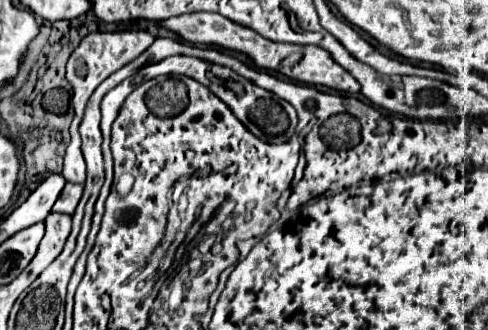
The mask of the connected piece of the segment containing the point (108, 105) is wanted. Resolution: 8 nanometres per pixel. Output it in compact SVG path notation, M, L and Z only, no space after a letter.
M116 89L108 91L108 95L104 95L104 99L102 99L102 154L105 163L105 181L100 190L100 193L102 193L104 185L108 183L108 195L110 194L110 189L112 187L114 178L114 162L110 149L111 127L112 123L114 123L114 119L118 117L118 111L120 111L120 107L122 107L122 105L116 105Z

